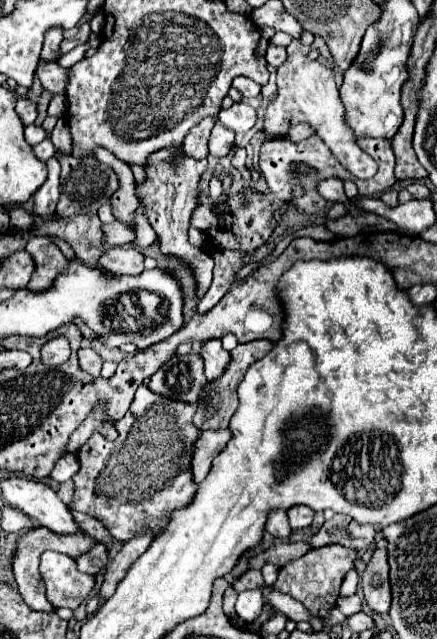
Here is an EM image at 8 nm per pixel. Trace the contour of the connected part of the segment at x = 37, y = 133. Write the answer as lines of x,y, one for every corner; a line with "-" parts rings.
30,124
30,126
26,128
26,132
24,132
24,134
26,134
26,142
28,142
28,144
32,144
32,146
36,146
38,142
42,142
42,140
48,136
48,134
46,134
46,130
44,130
42,126
38,128
36,124

